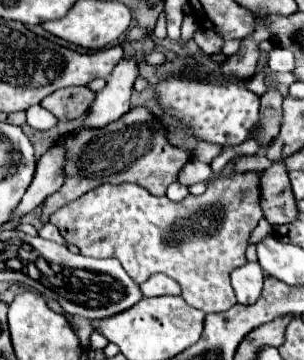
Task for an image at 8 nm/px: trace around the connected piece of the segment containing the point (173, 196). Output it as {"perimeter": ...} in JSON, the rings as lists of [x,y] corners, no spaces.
{"perimeter":[[[173,183],[173,185],[167,189],[167,197],[169,197],[171,201],[183,201],[187,195],[189,195],[189,189],[187,189],[185,185],[181,185],[181,183]]]}

